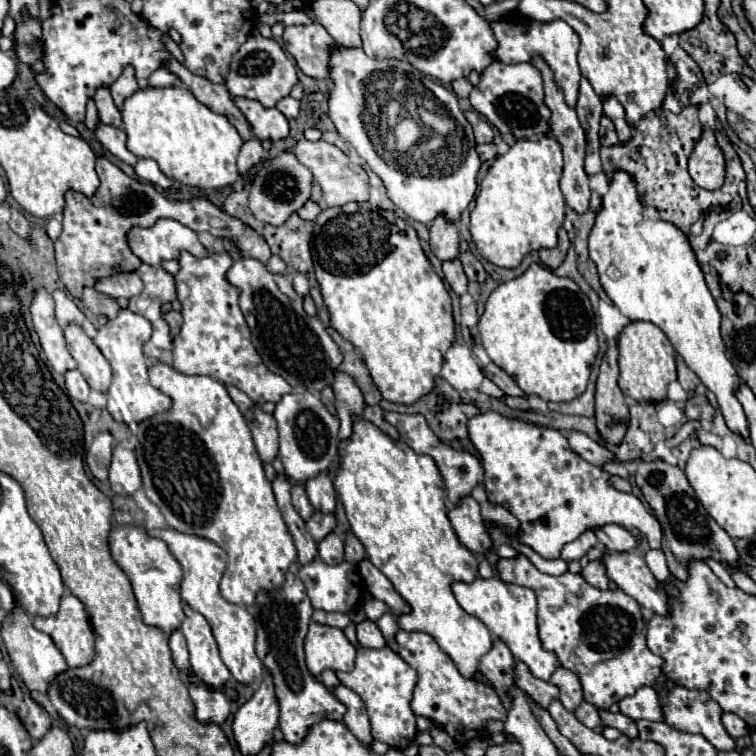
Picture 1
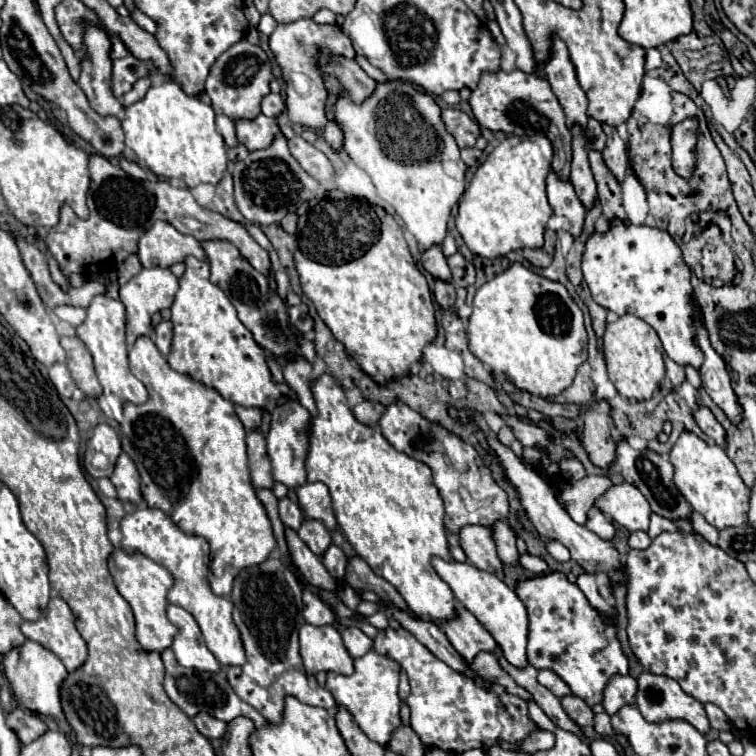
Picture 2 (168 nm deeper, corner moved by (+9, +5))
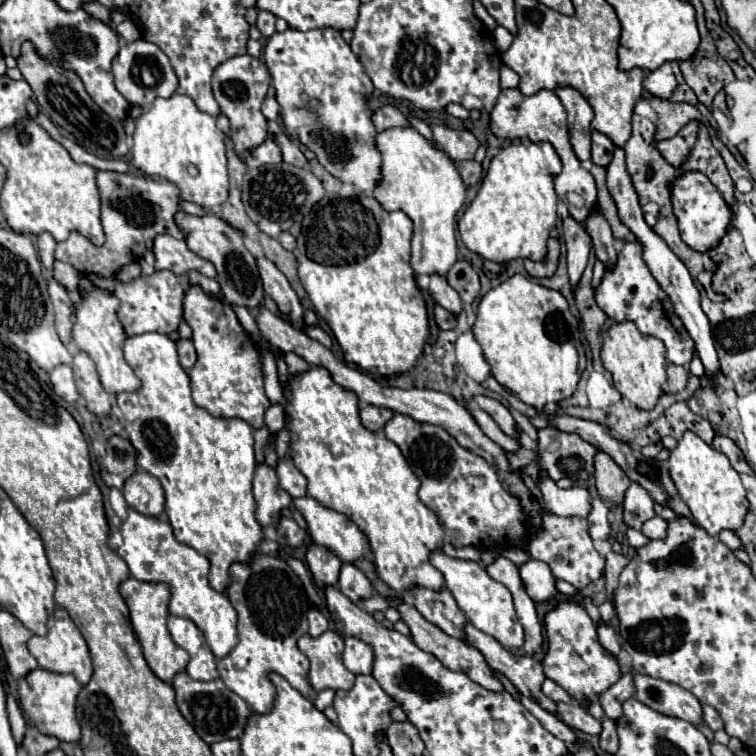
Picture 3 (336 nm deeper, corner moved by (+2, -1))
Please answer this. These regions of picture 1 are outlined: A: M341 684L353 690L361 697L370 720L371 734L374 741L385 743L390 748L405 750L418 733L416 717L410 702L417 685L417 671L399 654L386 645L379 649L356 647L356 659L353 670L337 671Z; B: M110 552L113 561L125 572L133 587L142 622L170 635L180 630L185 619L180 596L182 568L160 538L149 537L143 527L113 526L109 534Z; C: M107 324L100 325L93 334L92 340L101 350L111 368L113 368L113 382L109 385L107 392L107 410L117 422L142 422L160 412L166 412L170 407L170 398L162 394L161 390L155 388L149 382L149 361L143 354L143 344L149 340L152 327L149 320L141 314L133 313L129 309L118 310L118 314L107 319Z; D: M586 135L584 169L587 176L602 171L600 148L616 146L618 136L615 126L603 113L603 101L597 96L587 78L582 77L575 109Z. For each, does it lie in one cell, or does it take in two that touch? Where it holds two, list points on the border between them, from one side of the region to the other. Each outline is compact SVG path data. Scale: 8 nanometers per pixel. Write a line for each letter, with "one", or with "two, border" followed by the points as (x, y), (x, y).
A: one
B: one
C: one
D: two, border (603, 114), (600, 117), (598, 129), (598, 140), (601, 147)

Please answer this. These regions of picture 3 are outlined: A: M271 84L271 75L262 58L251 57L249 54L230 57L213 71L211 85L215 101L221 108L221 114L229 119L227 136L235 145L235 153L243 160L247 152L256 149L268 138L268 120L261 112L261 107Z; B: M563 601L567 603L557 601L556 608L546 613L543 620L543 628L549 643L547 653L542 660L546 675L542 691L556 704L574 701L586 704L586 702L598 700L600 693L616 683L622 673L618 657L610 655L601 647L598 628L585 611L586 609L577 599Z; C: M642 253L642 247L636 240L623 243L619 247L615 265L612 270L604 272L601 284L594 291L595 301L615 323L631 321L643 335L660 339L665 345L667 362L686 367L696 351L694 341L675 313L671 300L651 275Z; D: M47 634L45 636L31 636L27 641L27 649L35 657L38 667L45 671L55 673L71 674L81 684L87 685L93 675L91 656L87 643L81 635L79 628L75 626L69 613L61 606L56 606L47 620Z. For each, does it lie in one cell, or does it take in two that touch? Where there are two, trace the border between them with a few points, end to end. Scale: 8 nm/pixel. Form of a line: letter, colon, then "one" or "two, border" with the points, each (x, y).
A: one
B: two, border (546, 678), (552, 678), (574, 700)
C: one
D: one

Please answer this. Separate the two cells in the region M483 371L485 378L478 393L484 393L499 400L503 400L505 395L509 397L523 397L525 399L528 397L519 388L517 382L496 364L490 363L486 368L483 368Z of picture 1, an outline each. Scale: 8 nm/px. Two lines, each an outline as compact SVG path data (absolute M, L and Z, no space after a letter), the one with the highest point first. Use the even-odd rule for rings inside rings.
M490 363L486 368L483 368L483 371L486 378L493 381L506 396L523 397L525 399L528 397L525 395L525 392L519 388L517 382L515 382L507 372L501 370L499 366L496 366L496 364Z
M488 378L483 379L483 382L481 383L481 386L479 388L478 393L484 393L488 396L491 396L492 398L497 398L499 400L503 400L505 394L502 390L500 390L499 387L494 384L493 381L489 380Z

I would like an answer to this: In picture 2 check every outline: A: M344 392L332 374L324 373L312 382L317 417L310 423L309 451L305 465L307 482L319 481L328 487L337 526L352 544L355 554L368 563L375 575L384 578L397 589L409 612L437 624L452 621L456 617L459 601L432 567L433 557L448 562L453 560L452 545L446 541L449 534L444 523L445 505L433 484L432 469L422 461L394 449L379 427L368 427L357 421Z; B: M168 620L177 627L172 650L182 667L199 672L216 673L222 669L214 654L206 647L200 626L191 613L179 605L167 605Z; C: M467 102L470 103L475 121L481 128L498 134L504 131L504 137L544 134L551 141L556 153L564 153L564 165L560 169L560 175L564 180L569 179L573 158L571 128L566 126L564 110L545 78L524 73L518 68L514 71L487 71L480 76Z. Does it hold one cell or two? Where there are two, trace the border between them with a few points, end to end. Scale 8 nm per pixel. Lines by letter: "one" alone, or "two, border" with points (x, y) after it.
A: one
B: one
C: one

